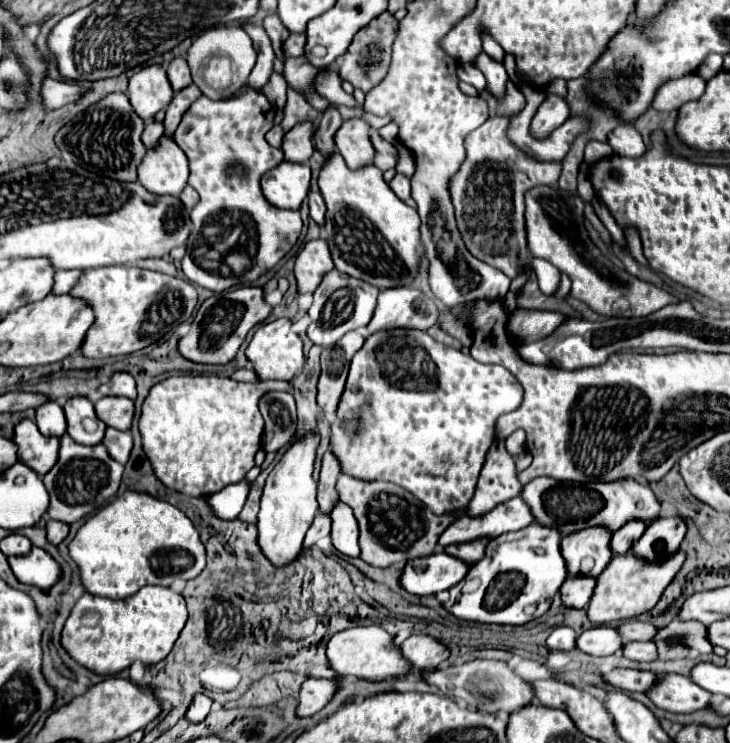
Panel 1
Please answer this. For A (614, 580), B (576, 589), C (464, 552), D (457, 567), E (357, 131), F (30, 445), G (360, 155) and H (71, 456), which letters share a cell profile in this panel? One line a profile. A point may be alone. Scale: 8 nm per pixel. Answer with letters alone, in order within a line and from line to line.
A
B
C
D
E G
F
H

